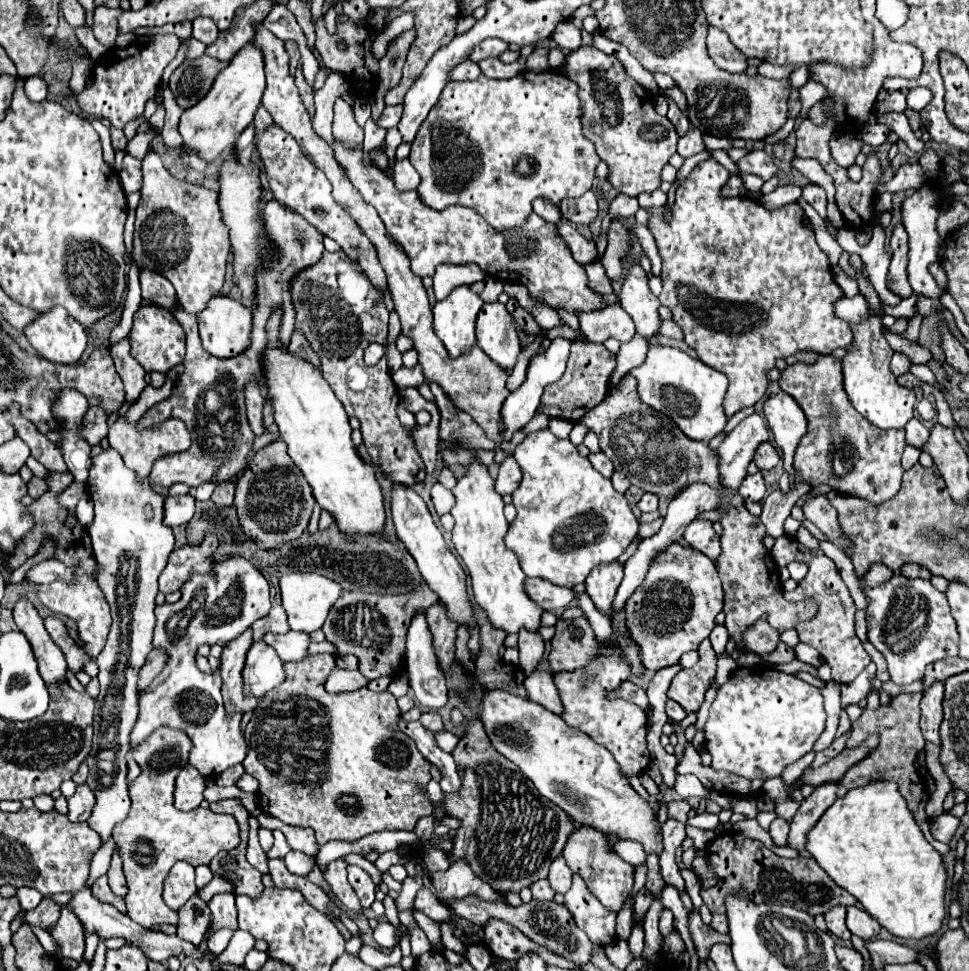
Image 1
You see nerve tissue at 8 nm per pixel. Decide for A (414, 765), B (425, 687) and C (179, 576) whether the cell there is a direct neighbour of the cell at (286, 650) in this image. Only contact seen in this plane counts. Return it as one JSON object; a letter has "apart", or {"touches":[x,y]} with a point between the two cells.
{"A":{"touches":[296,661]},"B":"apart","C":"apart"}

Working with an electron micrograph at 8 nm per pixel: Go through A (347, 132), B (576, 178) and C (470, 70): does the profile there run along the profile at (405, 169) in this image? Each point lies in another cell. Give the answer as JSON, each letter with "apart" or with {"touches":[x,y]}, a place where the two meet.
{"A":"apart","B":{"touches":[416,171]},"C":"apart"}

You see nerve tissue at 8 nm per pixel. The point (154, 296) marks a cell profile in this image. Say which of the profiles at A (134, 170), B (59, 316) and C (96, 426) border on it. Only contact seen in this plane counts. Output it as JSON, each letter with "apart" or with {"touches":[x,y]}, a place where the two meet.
{"A":"apart","B":"apart","C":"apart"}

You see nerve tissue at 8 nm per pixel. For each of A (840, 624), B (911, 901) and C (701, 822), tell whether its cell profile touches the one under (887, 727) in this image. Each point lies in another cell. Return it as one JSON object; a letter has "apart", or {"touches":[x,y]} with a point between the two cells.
{"A":"apart","B":{"touches":[912,815]},"C":"apart"}

